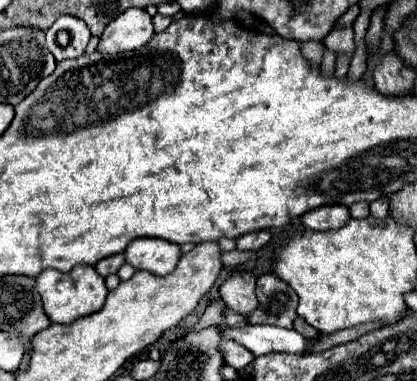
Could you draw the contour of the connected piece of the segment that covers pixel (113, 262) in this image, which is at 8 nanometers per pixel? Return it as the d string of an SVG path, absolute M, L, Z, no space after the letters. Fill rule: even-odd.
M114 254L114 256L106 258L106 260L100 260L100 262L96 264L96 268L98 268L98 272L106 278L108 274L116 274L118 268L120 268L124 262L126 262L126 260L124 260L124 254Z

